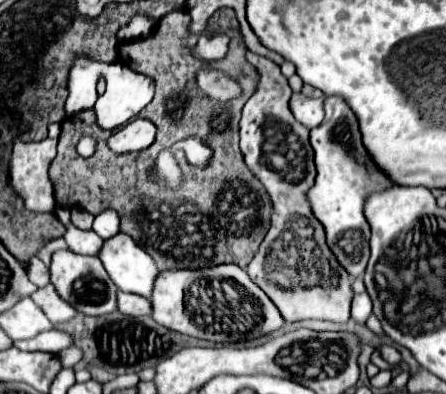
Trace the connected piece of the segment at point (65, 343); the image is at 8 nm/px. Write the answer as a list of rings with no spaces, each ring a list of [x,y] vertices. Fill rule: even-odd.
[[[50,330],[50,332],[42,332],[36,338],[30,340],[18,340],[16,348],[20,350],[40,350],[40,352],[50,352],[56,354],[64,348],[68,348],[72,344],[72,338],[68,334],[64,334],[62,330]]]

